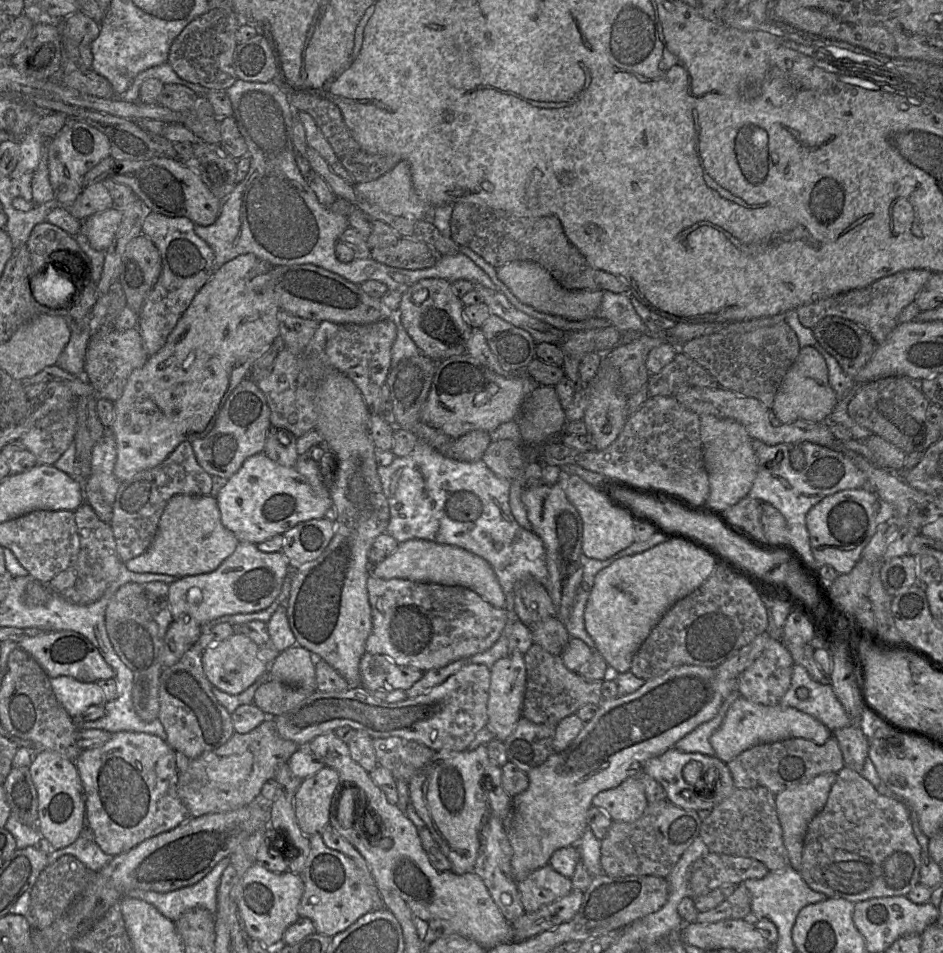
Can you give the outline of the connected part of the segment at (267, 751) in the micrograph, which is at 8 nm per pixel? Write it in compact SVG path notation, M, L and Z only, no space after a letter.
M267 718L249 733L235 732L220 748L190 759L188 769L178 773L178 796L191 817L240 809L260 797L263 785L299 748L293 741L281 738L273 718Z

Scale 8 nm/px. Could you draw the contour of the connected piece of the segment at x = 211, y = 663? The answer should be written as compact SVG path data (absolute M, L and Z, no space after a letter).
M234 632L229 638L206 647L202 652L204 673L213 687L230 695L237 695L261 679L268 665L259 659L257 645L246 635Z

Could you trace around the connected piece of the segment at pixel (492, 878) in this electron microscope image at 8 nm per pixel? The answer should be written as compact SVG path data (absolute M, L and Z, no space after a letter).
M491 814L479 832L479 839L479 852L472 871L483 880L500 912L511 923L526 912L521 904L518 883L512 874L513 849L502 821Z

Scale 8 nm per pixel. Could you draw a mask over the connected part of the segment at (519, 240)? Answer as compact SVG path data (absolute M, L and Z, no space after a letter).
M456 203L450 219L451 238L468 247L496 269L512 261L531 261L547 270L567 290L625 293L624 279L588 264L585 257L567 239L556 216L528 218L471 203Z

